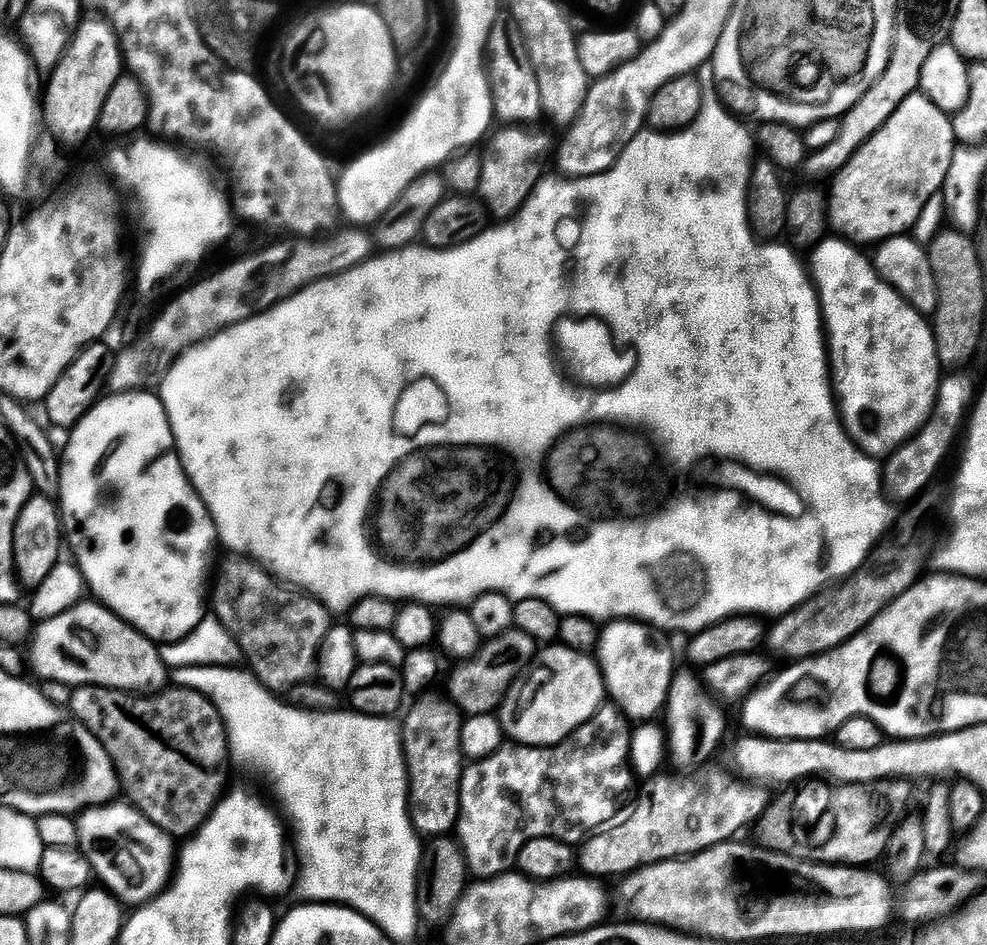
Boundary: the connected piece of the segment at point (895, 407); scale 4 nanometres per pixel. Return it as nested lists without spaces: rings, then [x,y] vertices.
[[[825,238],[811,252],[810,276],[820,298],[830,380],[834,385],[840,419],[848,437],[864,452],[873,458],[887,458],[932,417],[942,379],[936,336],[925,313],[907,304],[876,273],[873,261],[869,257],[867,260],[857,245],[843,238]]]

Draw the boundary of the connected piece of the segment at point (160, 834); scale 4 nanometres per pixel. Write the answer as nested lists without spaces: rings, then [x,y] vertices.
[[[109,802],[84,809],[76,825],[79,851],[90,862],[95,879],[121,904],[146,904],[164,891],[173,875],[178,852],[175,847],[172,849],[173,837],[150,822],[150,818],[127,802]]]

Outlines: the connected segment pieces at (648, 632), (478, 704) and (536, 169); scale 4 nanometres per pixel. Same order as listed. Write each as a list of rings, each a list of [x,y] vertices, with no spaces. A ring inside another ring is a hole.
[[[614,620],[605,623],[600,633],[600,647],[594,656],[599,663],[600,673],[604,675],[604,686],[611,703],[629,721],[651,721],[659,717],[667,705],[674,667],[671,650],[663,648],[659,638],[649,625],[639,620]]]
[[[514,626],[502,634],[485,639],[473,656],[455,665],[456,669],[448,680],[447,695],[451,703],[455,704],[465,717],[495,713],[504,703],[504,697],[513,691],[522,673],[531,665],[537,651],[536,640],[530,638],[530,634],[522,634]]]
[[[504,126],[501,132],[493,131],[490,139],[487,141],[488,149],[482,152],[482,172],[480,178],[480,188],[478,198],[488,207],[488,212],[500,222],[507,221],[516,215],[516,212],[522,207],[528,199],[532,197],[532,192],[539,186],[542,177],[545,175],[544,163],[549,163],[550,157],[554,152],[554,140],[552,136],[540,126]]]

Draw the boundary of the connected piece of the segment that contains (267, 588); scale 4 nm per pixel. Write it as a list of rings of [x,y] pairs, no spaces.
[[[232,554],[227,558],[229,560],[220,569],[215,569],[210,608],[240,644],[252,675],[261,686],[277,694],[285,694],[306,683],[311,676],[315,677],[324,639],[334,623],[333,613],[307,592],[277,580],[263,564],[249,560],[247,556]]]

